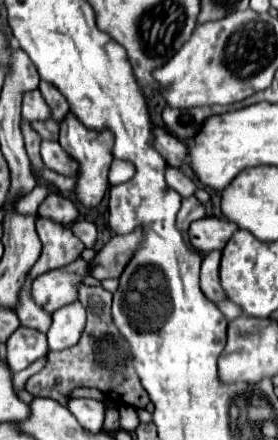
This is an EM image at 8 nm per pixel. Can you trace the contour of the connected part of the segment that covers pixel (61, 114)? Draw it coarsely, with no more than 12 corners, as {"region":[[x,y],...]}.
{"region":[[39,84],[55,122],[69,112],[65,98],[55,86]]}

